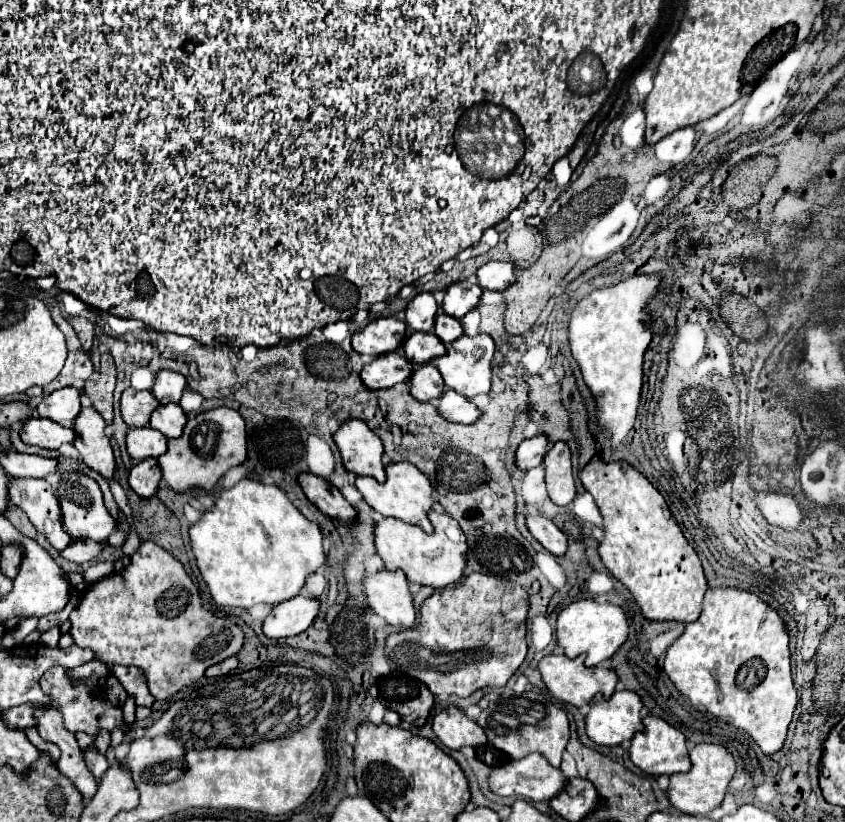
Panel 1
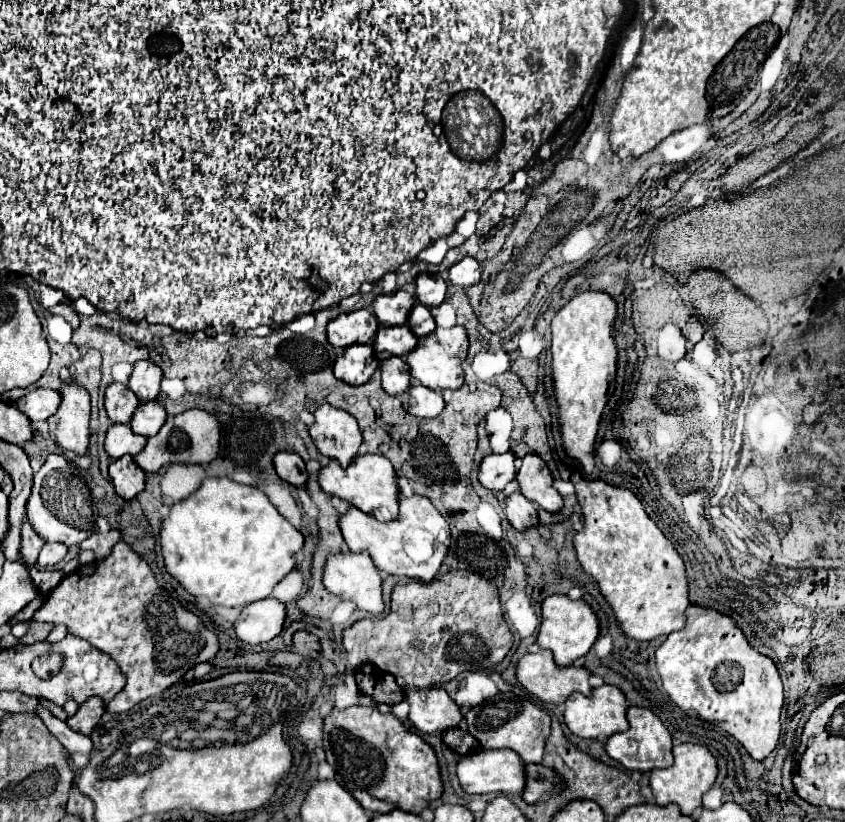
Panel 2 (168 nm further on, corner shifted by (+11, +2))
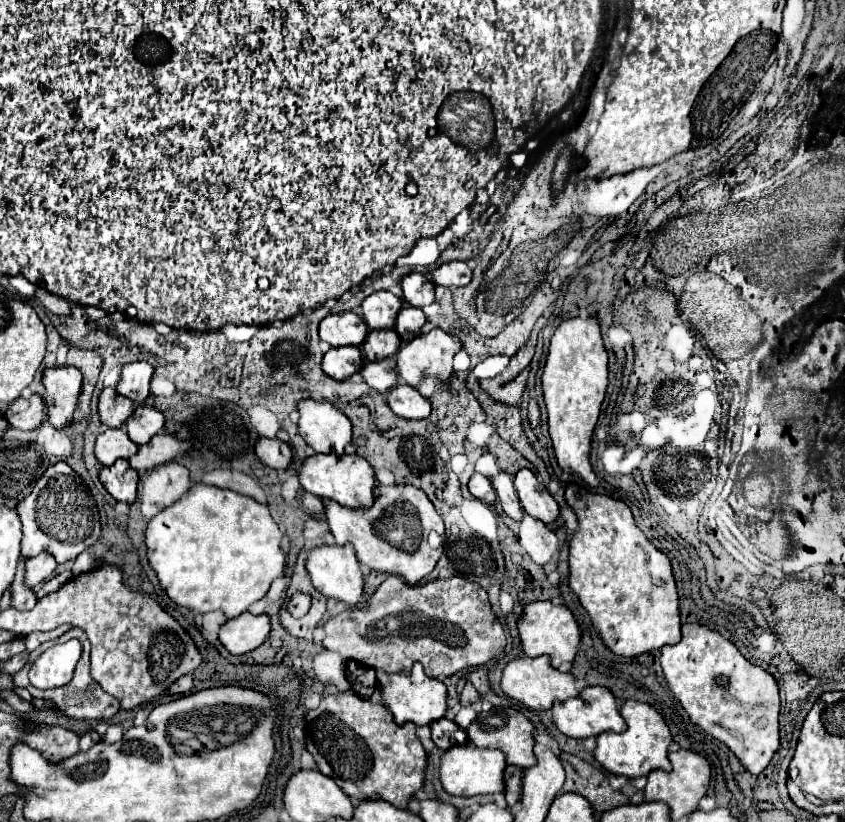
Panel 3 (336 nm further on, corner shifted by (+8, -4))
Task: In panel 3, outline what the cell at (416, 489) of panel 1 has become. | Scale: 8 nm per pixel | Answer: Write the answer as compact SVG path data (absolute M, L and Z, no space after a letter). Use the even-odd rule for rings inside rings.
M316 453L302 461L302 465L296 469L296 475L298 475L300 485L308 493L312 493L320 499L330 499L330 501L336 501L336 503L340 503L344 507L352 507L352 509L372 505L372 499L374 499L372 487L374 487L376 479L374 479L372 467L360 455L334 455L334 453L320 455L320 453Z

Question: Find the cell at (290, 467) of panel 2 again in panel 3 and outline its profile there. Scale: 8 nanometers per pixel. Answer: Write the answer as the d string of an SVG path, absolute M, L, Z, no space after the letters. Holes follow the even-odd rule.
M262 437L256 441L256 447L254 447L258 459L272 467L272 469L286 469L292 461L292 449L288 443L280 441L280 439L268 439L268 437Z

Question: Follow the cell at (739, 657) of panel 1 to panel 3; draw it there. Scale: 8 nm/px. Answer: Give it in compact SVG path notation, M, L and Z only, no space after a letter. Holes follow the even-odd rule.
M682 625L682 641L676 645L664 645L660 651L668 687L682 703L692 723L700 725L714 737L722 737L722 743L728 745L740 763L752 775L760 775L780 745L780 695L774 677L746 661L734 643L704 625ZM708 723L718 727L706 727Z

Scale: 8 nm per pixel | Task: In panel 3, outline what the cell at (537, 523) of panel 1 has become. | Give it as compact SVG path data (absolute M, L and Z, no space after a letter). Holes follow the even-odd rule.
M500 471L500 473L492 475L490 481L492 481L492 487L494 487L494 491L496 491L498 503L502 505L504 513L506 513L508 517L520 521L522 515L524 515L524 511L520 509L520 501L516 499L516 491L514 491L514 485L512 485L510 475L504 473L504 471Z

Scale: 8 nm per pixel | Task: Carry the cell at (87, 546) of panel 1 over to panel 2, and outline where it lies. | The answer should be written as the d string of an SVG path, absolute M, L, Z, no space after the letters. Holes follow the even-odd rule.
M45 543L37 561L43 567L51 567L51 565L59 563L65 555L67 555L67 545L61 545L61 543Z

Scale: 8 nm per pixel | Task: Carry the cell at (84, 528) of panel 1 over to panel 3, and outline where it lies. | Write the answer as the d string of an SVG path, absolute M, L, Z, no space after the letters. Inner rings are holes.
M58 461L46 469L32 493L18 503L16 513L22 523L22 555L26 559L48 551L54 555L56 563L62 565L70 559L76 559L100 537L100 515L96 501L82 477L64 461Z

